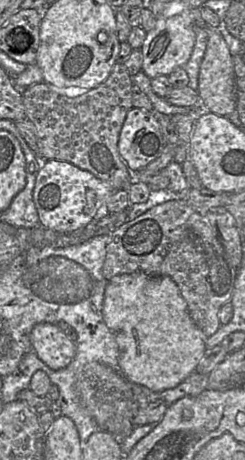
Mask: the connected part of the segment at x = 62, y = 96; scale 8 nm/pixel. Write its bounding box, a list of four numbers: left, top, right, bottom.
[22,63,133,191]

